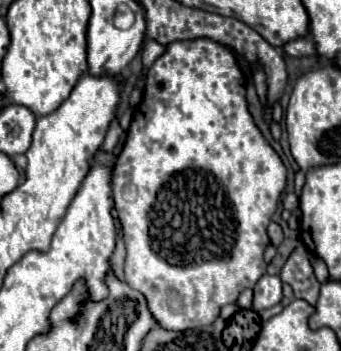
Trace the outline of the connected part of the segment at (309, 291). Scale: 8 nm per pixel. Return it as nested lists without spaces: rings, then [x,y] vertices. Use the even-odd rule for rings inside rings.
[[[305,245],[295,247],[293,253],[289,255],[289,259],[285,261],[279,277],[283,283],[289,283],[293,287],[297,299],[305,299],[311,305],[315,305],[321,283],[317,281],[317,277],[313,273],[313,265],[311,265],[309,257],[311,257],[311,253],[309,253],[309,249],[305,249]]]

